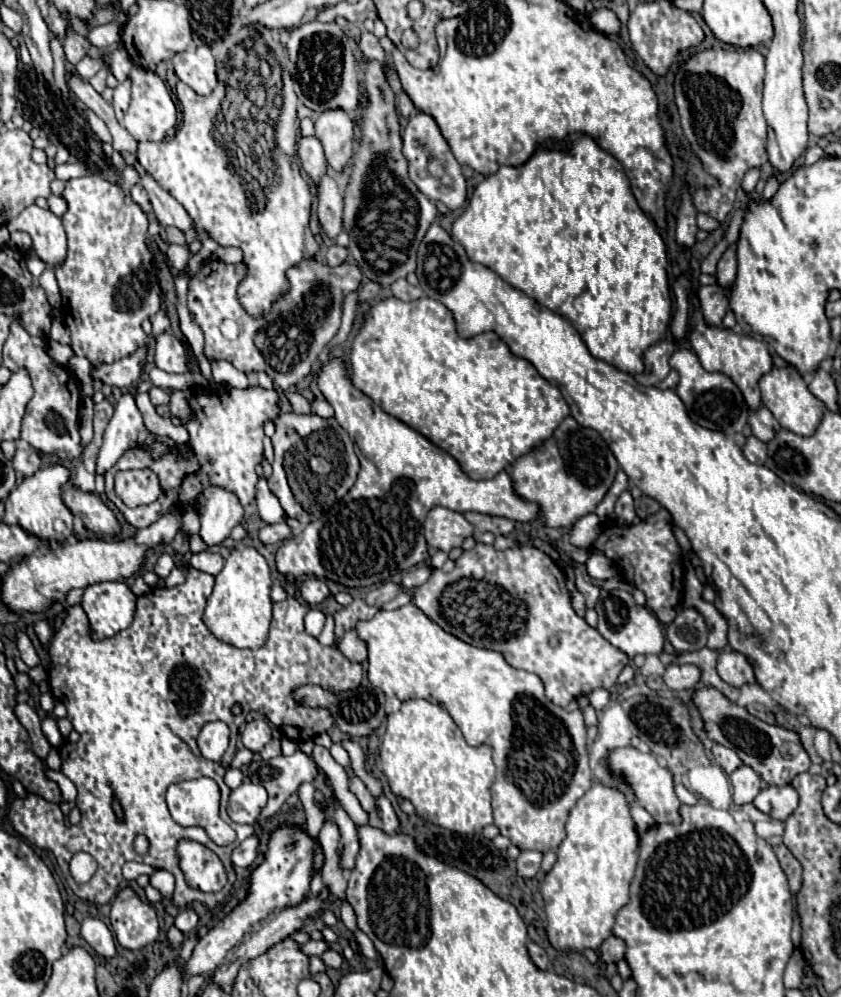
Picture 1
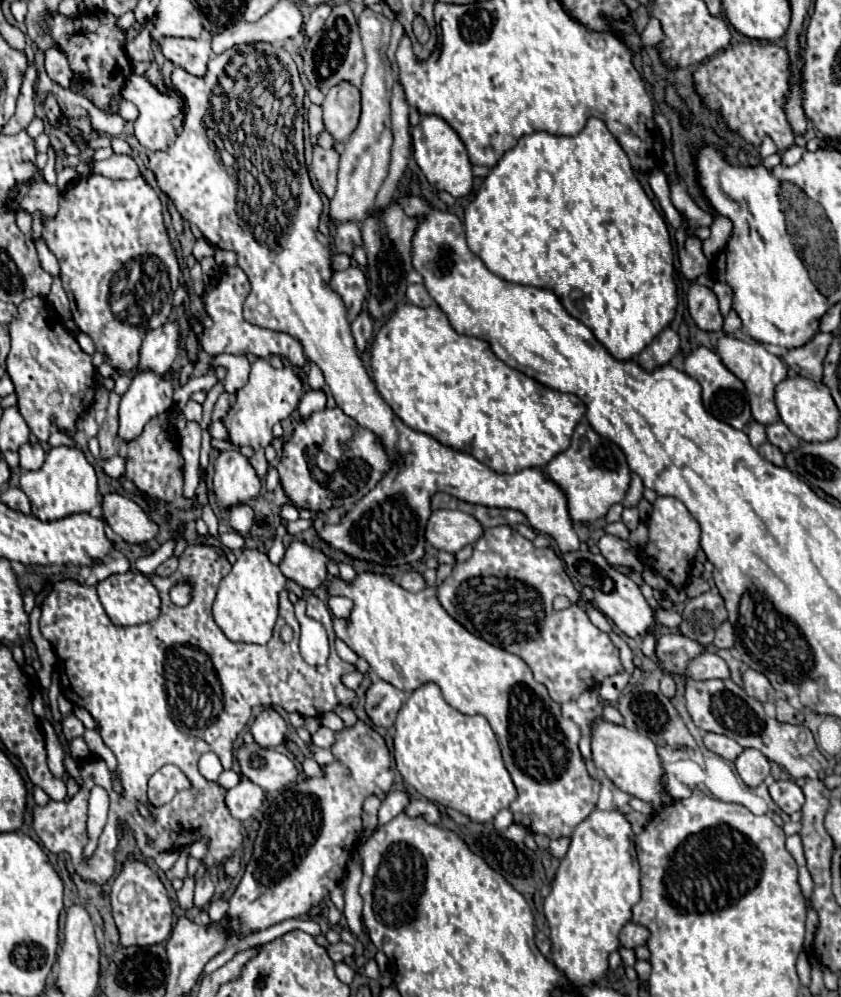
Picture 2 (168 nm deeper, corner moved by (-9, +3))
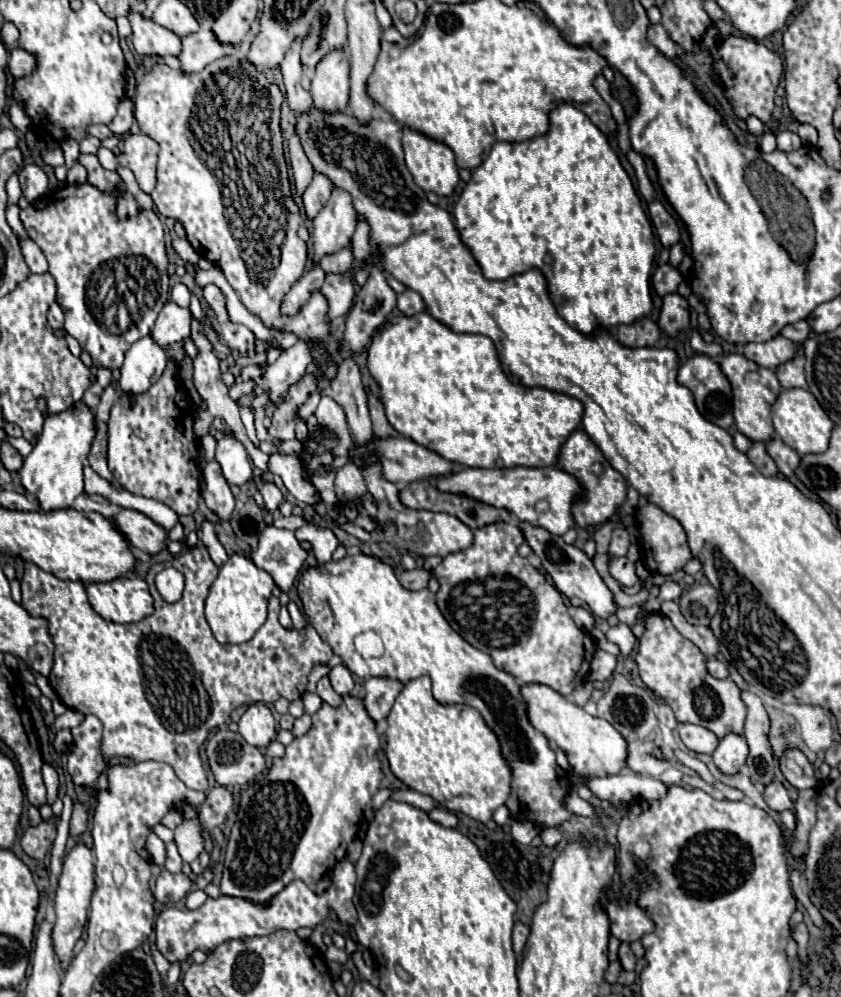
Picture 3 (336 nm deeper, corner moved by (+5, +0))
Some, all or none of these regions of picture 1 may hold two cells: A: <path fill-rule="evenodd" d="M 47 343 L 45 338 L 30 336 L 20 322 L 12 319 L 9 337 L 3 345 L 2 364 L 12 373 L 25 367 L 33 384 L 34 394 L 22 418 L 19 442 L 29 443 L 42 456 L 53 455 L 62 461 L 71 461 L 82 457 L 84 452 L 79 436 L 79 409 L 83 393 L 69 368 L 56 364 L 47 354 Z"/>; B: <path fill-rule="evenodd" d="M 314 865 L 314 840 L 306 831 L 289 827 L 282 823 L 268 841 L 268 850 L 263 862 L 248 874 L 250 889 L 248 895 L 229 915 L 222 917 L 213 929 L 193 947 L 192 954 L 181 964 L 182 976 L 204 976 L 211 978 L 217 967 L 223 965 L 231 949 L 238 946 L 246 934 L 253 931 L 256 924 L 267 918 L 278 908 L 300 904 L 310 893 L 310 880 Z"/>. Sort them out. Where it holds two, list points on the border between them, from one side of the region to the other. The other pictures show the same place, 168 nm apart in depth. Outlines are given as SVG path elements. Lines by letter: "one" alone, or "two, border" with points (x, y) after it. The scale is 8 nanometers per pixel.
A: one
B: one

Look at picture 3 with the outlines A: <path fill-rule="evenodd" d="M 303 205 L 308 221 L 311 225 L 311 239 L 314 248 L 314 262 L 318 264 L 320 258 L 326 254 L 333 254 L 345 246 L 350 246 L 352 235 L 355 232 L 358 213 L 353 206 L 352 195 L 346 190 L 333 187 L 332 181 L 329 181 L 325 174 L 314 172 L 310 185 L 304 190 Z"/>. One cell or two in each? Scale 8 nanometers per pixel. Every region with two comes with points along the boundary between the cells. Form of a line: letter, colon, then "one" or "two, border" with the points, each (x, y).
A: two, border (332, 186), (326, 203), (311, 220)

